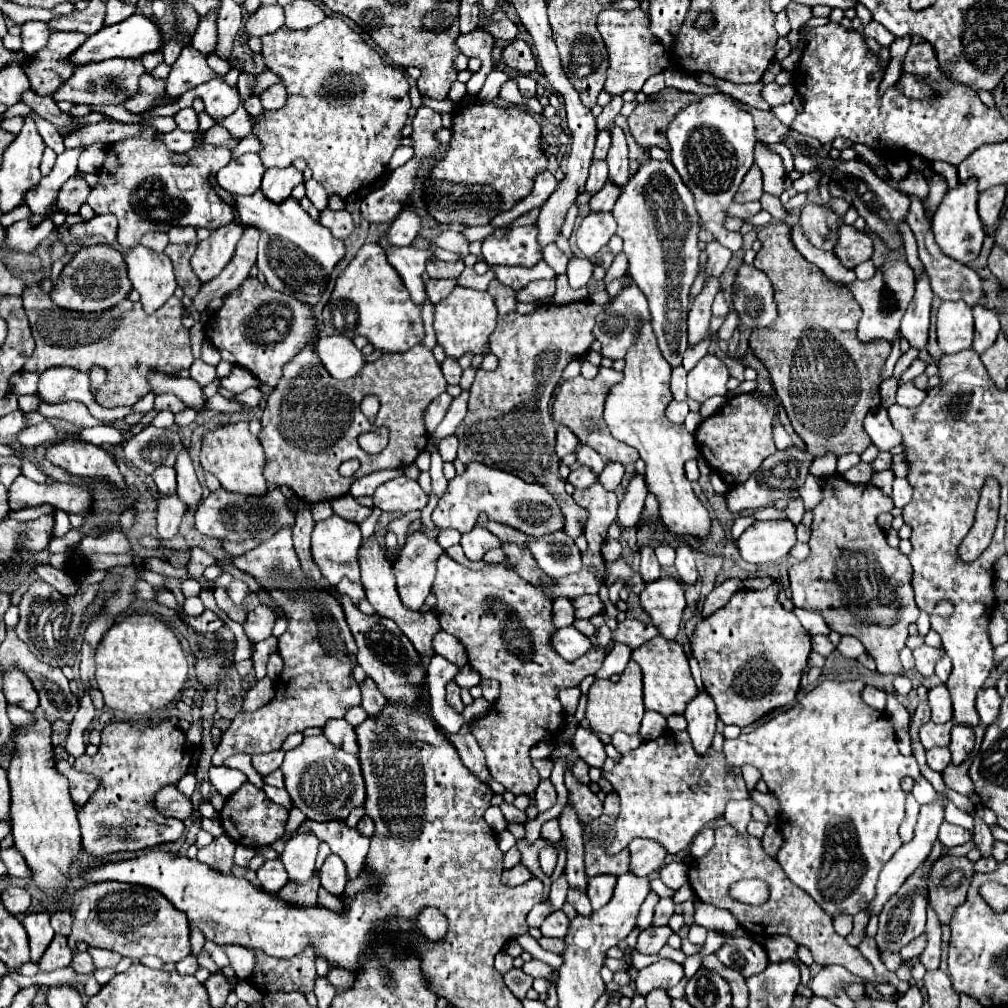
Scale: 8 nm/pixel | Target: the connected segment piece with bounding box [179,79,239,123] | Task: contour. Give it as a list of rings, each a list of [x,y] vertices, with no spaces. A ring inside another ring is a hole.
[[[211,79],[182,94],[179,97],[179,111],[191,106],[195,97],[203,99],[205,113],[215,119],[215,123],[221,123],[239,107],[239,91],[219,79]]]

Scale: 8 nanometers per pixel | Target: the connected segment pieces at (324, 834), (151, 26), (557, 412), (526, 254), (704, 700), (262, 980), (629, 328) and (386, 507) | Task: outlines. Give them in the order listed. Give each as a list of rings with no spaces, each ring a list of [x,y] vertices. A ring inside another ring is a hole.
[[[307,819],[297,831],[299,833],[311,831],[317,835],[317,839],[329,843],[331,851],[343,859],[349,881],[359,877],[361,871],[365,869],[365,861],[367,861],[367,853],[369,853],[369,839],[363,837],[357,829],[349,829],[343,821],[315,823],[315,821]]]
[[[131,15],[129,19],[125,19],[125,21],[117,23],[117,25],[111,25],[111,27],[103,27],[95,35],[87,37],[85,43],[69,57],[69,63],[73,67],[79,67],[79,65],[89,65],[89,63],[105,61],[105,59],[111,59],[111,57],[139,59],[143,53],[157,51],[159,45],[161,45],[161,33],[159,33],[157,25],[151,19],[143,17],[143,15]]]
[[[601,367],[597,377],[595,379],[585,379],[585,377],[575,377],[575,379],[569,379],[569,381],[563,381],[555,393],[555,399],[553,399],[553,409],[551,409],[551,415],[557,423],[563,423],[567,425],[575,437],[593,447],[601,457],[605,457],[607,461],[619,461],[619,463],[635,463],[639,459],[639,453],[635,453],[635,449],[631,449],[629,445],[621,443],[619,439],[615,439],[605,421],[603,421],[603,405],[605,405],[605,397],[607,393],[611,391],[611,385],[617,385],[619,381],[623,379],[623,373],[617,373],[615,369],[605,369]]]
[[[513,227],[511,233],[503,239],[485,239],[483,241],[483,257],[489,265],[523,265],[533,267],[541,261],[541,251],[537,245],[537,229],[529,227]]]
[[[705,689],[699,691],[695,697],[691,697],[691,701],[687,701],[685,719],[693,747],[699,755],[703,755],[711,747],[717,723],[715,703],[711,701],[711,695]]]
[[[307,945],[303,953],[291,959],[269,957],[267,953],[255,951],[255,967],[251,985],[261,993],[277,993],[277,991],[313,991],[315,981],[315,953],[313,945]]]
[[[623,275],[621,279],[623,279],[623,289],[619,291],[619,295],[615,295],[609,301],[607,309],[603,311],[603,315],[597,317],[597,325],[593,329],[595,339],[603,345],[601,355],[603,357],[611,357],[611,359],[623,359],[627,355],[629,347],[639,337],[639,325],[651,321],[649,305],[647,305],[647,299],[643,297],[641,289],[635,285],[635,281],[631,281],[631,275]]]
[[[401,475],[377,487],[373,495],[373,505],[381,511],[407,513],[413,509],[423,509],[427,505],[427,495],[421,491],[417,481]]]

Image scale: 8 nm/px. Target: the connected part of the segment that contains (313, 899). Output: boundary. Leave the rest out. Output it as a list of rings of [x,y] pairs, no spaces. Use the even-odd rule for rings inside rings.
[[[313,875],[311,881],[305,883],[295,883],[289,881],[277,897],[285,903],[295,903],[295,905],[317,905],[317,891],[319,891],[319,875]]]

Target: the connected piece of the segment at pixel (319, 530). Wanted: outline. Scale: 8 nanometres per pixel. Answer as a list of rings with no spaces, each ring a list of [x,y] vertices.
[[[331,515],[325,521],[319,521],[313,529],[311,555],[313,555],[313,561],[317,563],[319,571],[331,585],[337,585],[343,577],[347,577],[349,581],[359,581],[359,559],[357,559],[359,547],[361,547],[359,525],[339,519],[337,515]]]

